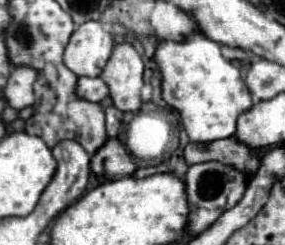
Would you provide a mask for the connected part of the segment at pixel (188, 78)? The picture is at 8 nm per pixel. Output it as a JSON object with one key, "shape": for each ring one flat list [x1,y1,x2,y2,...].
{"shape":[[190,36,184,42,160,42,156,64,162,74,162,96,182,116,190,142,214,142,236,134,236,120,250,110,252,94,240,70,222,58,220,44,206,36]]}

